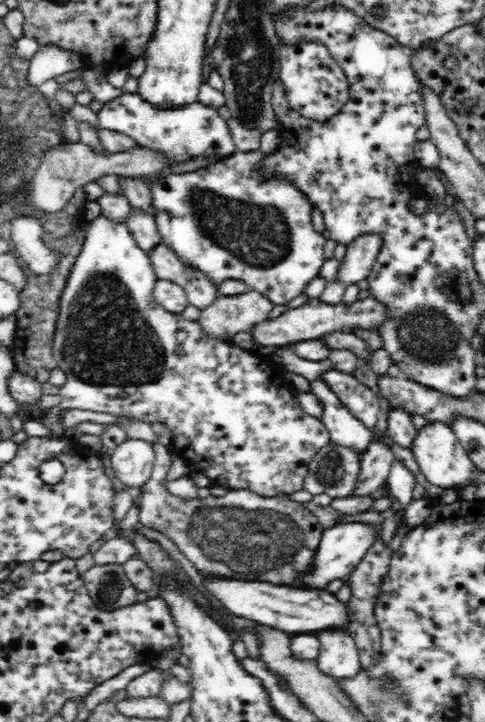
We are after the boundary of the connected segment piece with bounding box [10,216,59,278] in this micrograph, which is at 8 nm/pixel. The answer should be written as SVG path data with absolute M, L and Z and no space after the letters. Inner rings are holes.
M20 216L11 223L11 237L20 257L28 263L32 272L41 278L54 270L58 263L57 252L41 237L44 228L39 219Z

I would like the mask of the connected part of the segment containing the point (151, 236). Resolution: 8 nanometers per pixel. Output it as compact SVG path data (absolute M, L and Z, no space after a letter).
M132 207L129 215L125 226L132 233L134 240L137 241L138 247L149 254L151 248L162 243L158 228L155 227L154 216L136 207Z

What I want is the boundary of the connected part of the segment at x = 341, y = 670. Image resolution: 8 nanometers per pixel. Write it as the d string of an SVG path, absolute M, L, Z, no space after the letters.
M344 629L316 632L320 652L315 660L323 673L335 679L352 679L364 671L358 647Z

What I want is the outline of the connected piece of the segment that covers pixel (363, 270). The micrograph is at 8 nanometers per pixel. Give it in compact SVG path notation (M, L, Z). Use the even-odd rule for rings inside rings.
M364 233L347 244L344 261L341 261L335 280L347 287L349 284L369 278L381 246L380 233Z

